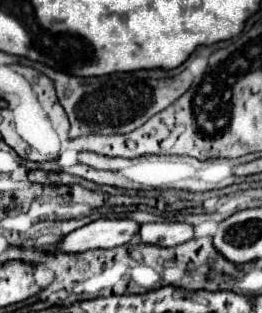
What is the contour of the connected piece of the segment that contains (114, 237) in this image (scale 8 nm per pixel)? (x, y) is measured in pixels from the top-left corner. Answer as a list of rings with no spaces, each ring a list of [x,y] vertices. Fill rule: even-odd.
[[[101,218],[95,220],[71,234],[67,234],[61,240],[61,250],[63,252],[85,252],[85,250],[93,250],[93,248],[115,248],[115,246],[123,246],[127,242],[131,242],[137,234],[139,234],[139,222],[129,220],[129,218],[119,218],[119,220],[111,220],[111,218]]]

